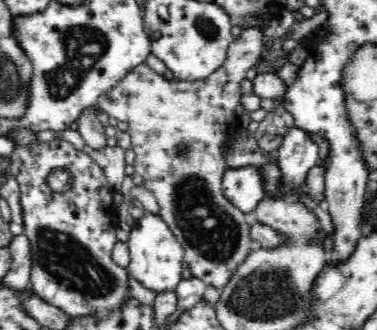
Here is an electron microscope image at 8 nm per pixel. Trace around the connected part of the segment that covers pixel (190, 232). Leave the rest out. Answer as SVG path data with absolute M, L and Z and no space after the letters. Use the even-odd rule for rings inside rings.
M258 29L242 30L228 47L221 68L205 79L194 82L176 77L168 80L163 73L154 71L146 63L139 64L117 87L102 95L97 105L98 111L107 112L109 116L128 123L131 150L135 152L135 173L144 179L143 184L155 196L158 213L182 245L192 276L215 288L223 288L237 266L249 255L250 249L255 247L249 233L250 226L246 222L246 213L226 197L222 181L229 171L226 152L230 151L240 130L240 120L236 116L236 108L242 96L240 83L246 79L246 72L260 62L262 46L262 32Z

